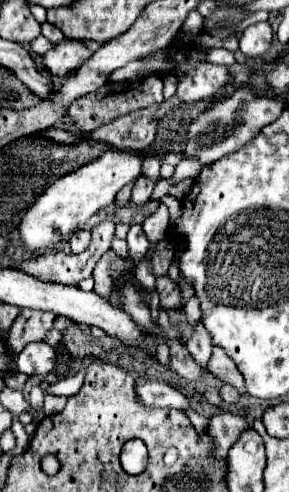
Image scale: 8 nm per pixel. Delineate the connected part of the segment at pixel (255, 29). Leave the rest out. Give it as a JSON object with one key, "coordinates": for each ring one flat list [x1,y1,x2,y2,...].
{"coordinates":[[257,22,251,24,243,30,241,38,239,38,239,50,247,56,247,58,259,58,263,56,273,40,273,28,269,22]]}

